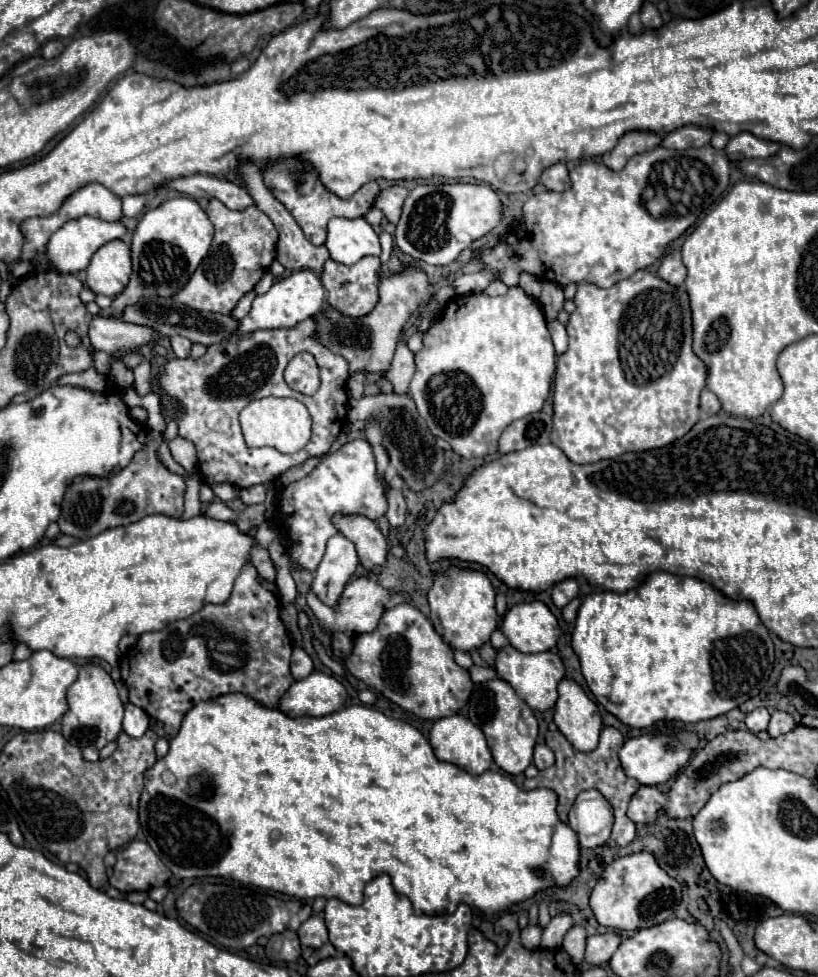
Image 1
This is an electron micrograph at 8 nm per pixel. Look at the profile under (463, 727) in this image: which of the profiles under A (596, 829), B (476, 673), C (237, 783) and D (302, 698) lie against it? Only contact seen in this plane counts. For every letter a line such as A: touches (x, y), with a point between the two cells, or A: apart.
A: apart
B: apart
C: touches (453, 763)
D: apart

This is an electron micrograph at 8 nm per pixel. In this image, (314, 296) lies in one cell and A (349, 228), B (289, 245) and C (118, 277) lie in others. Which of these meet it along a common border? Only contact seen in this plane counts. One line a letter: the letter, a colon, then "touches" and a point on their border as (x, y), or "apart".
A: apart
B: touches (306, 269)
C: apart

